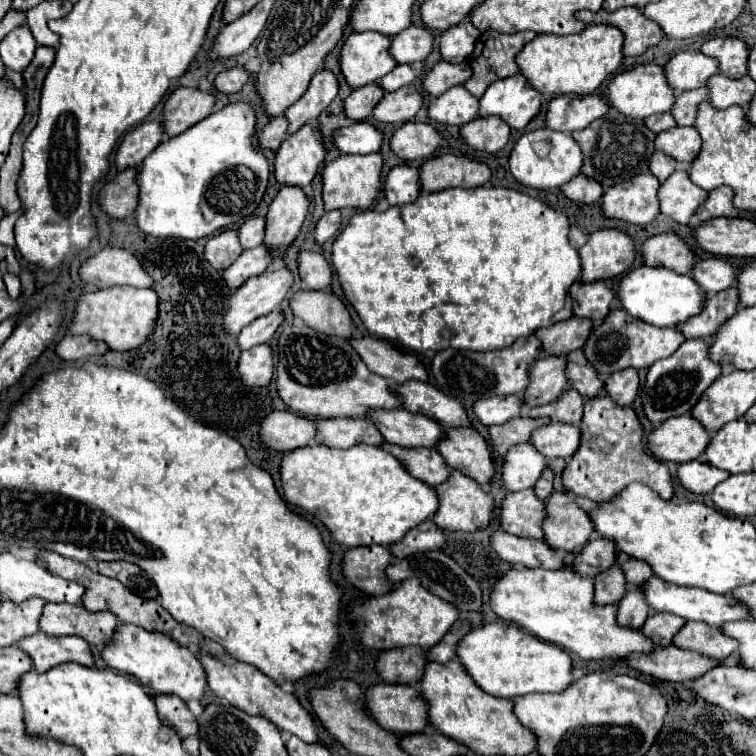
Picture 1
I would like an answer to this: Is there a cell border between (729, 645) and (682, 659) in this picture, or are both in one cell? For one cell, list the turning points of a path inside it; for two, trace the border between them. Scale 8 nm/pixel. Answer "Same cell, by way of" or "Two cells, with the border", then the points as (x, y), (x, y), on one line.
Two cells, with the border (672, 645), (677, 646), (677, 648), (682, 648), (683, 650), (698, 652), (701, 653), (703, 656), (710, 657), (713, 660), (723, 662)

